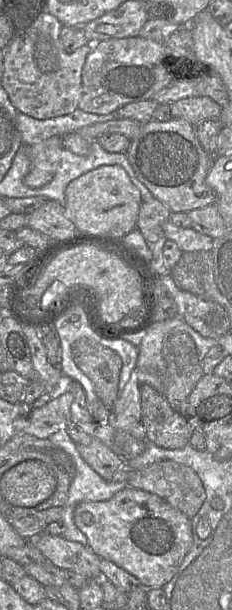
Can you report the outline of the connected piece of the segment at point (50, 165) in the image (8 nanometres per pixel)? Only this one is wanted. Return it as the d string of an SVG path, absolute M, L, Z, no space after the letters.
M52 136L30 145L31 169L24 179L26 186L41 188L52 181L63 149L62 136Z

